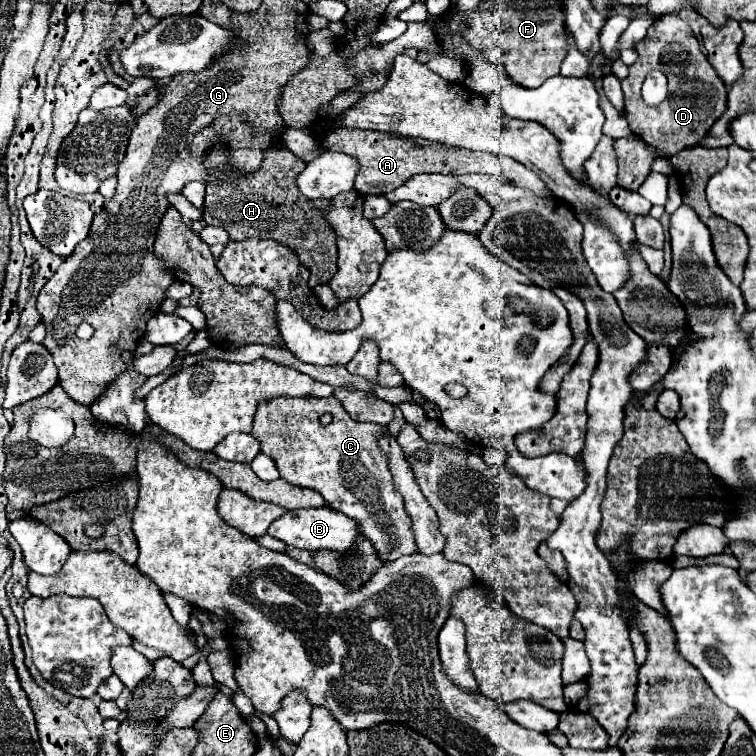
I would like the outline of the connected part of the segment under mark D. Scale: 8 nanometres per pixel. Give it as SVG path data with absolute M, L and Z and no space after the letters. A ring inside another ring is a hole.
M664 16L648 28L644 42L638 44L638 54L640 58L630 66L630 74L626 76L630 90L624 90L624 116L632 132L670 156L696 146L696 142L706 138L712 124L726 110L728 90L712 70L708 58L702 54L692 30L678 16ZM650 70L660 70L668 76L668 100L656 108L646 106L640 96L642 82Z

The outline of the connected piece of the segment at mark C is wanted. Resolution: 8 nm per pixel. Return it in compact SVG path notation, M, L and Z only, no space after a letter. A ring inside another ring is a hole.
M328 396L328 398L274 398L266 404L260 404L256 418L254 418L254 428L252 428L252 436L256 440L260 440L260 450L264 454L268 454L270 458L274 458L278 472L286 482L320 492L330 508L340 510L346 516L360 522L360 530L364 532L364 536L374 544L374 548L378 550L382 560L390 562L400 556L414 554L414 552L418 552L418 548L414 544L410 518L404 510L404 500L396 492L396 488L392 484L392 474L388 470L386 456L382 454L382 450L376 444L376 436L380 432L382 432L382 428L378 424L372 426L372 424L354 422L342 410L340 402L334 396ZM326 412L332 414L330 424L320 422L320 416Z

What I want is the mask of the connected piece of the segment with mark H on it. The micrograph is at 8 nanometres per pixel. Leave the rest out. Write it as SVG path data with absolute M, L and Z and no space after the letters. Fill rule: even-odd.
M274 142L268 150L266 150L266 158L260 166L258 172L250 174L250 176L240 176L238 182L234 184L208 184L206 186L206 200L204 200L204 222L210 226L220 226L224 228L232 240L248 240L248 238L258 238L258 240L276 240L284 246L288 246L290 250L296 252L300 264L304 264L310 272L310 280L308 286L314 288L318 284L328 284L330 278L336 274L338 270L338 248L336 248L336 230L334 226L324 218L324 212L330 210L330 204L326 200L308 200L304 196L298 194L296 188L296 176L306 168L306 162L296 158L282 142Z

